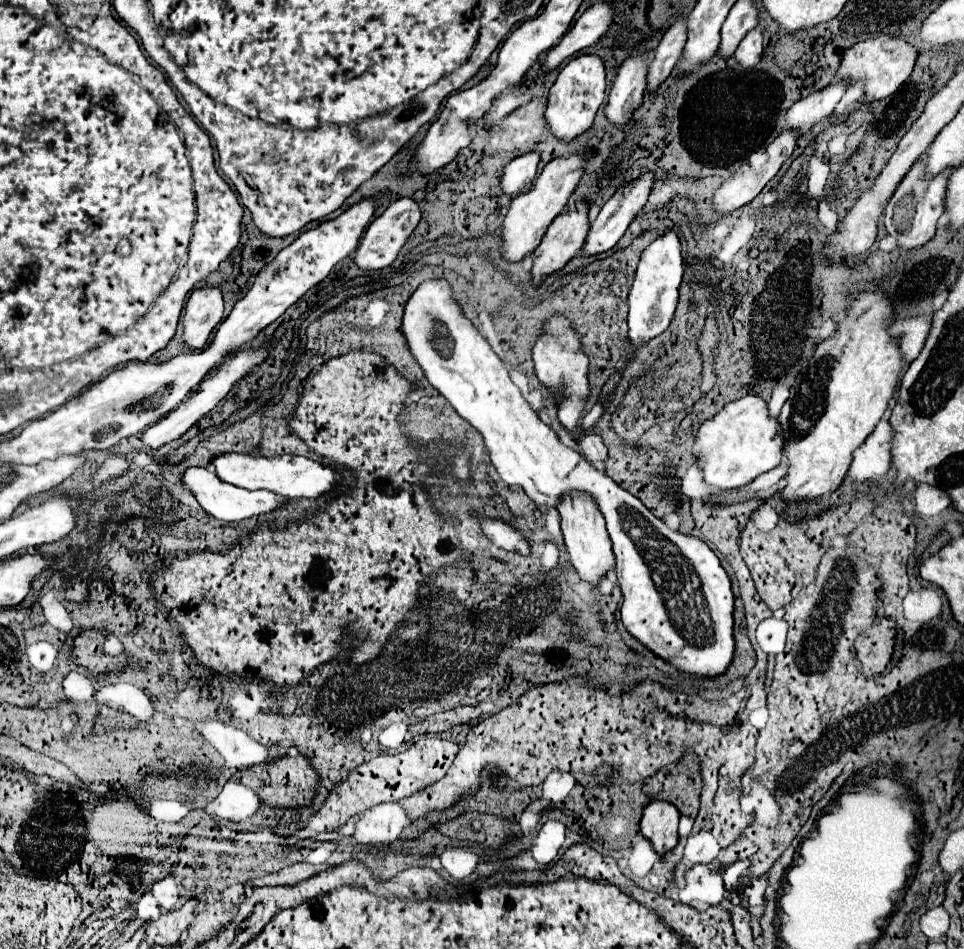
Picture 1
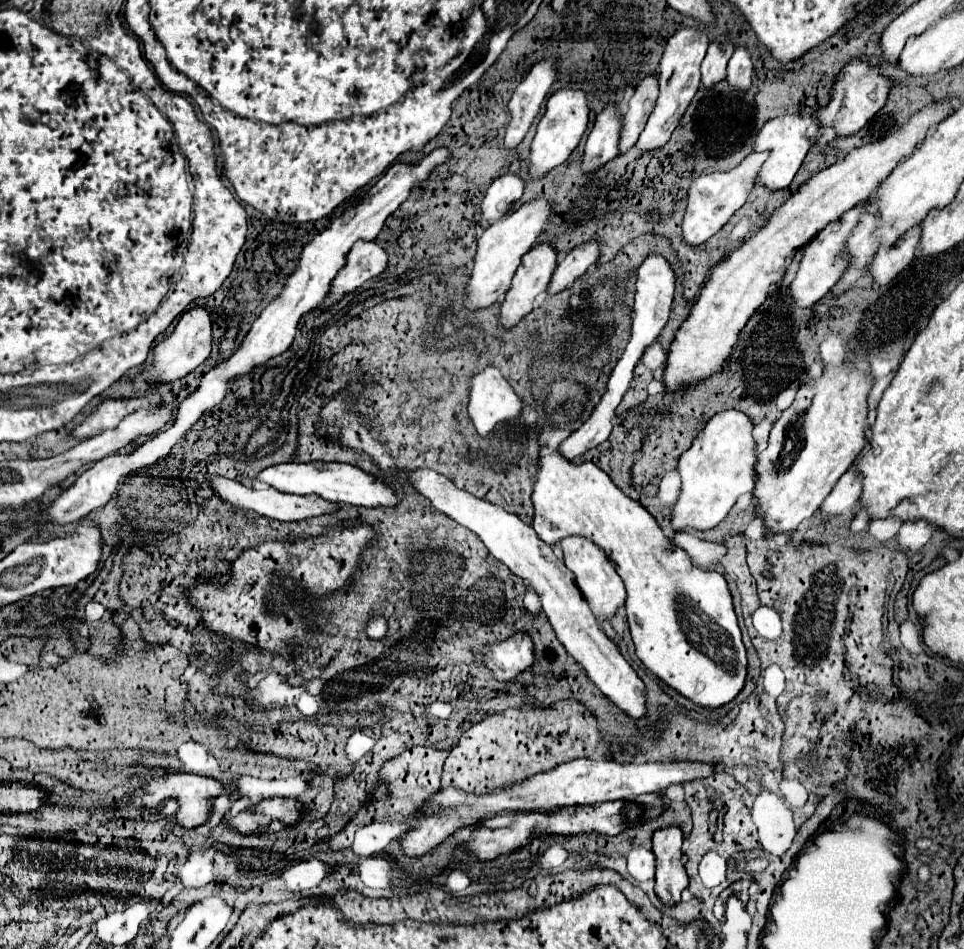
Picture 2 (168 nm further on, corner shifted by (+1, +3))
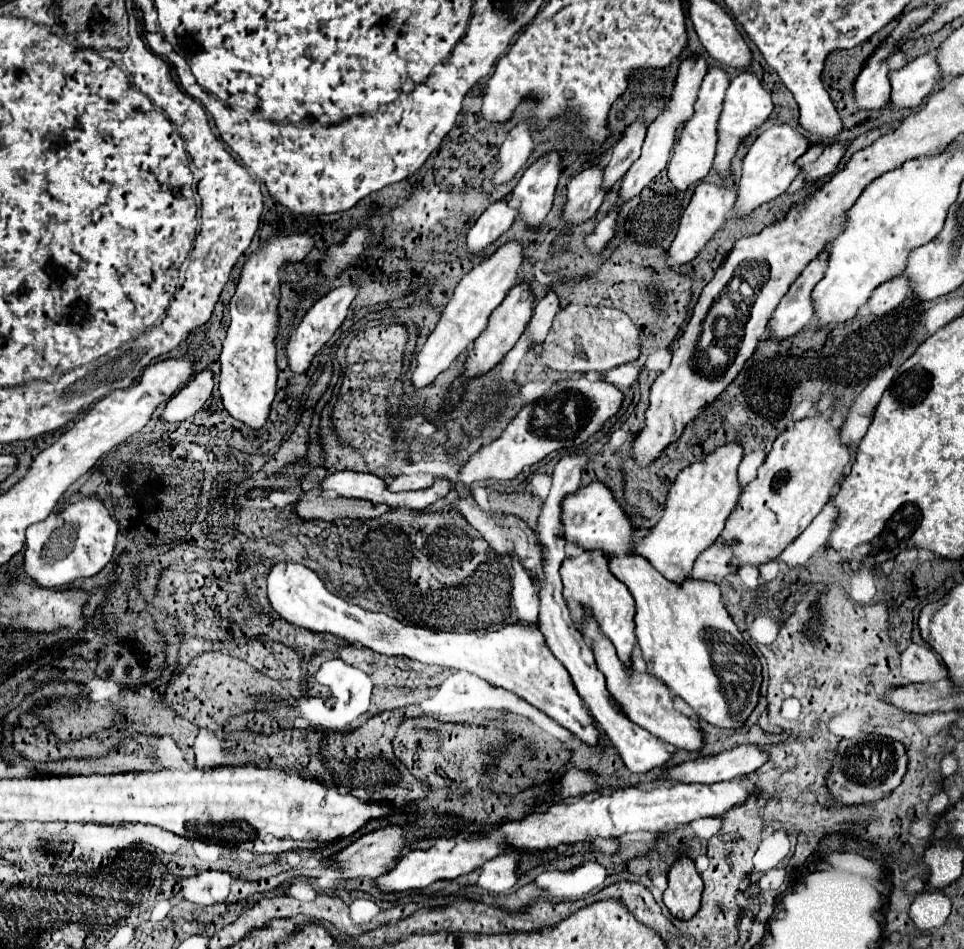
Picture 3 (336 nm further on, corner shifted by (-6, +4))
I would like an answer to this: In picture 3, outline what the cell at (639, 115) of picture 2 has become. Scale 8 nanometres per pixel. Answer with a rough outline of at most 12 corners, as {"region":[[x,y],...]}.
{"region":[[631,124],[603,172],[605,192],[625,176],[645,140],[645,124]]}

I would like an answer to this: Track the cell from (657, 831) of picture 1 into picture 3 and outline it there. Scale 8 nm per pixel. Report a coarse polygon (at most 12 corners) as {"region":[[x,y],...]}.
{"region":[[689,858],[669,872],[665,906],[679,920],[701,908],[703,880]]}

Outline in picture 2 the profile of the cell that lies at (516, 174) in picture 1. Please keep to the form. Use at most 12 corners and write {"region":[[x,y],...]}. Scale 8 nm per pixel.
{"region":[[518,173],[492,181],[482,199],[482,217],[498,221],[524,193]]}

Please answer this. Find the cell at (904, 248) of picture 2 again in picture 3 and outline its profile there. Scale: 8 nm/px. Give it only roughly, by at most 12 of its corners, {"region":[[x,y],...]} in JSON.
{"region":[[905,276],[881,284],[867,302],[879,318],[905,300]]}

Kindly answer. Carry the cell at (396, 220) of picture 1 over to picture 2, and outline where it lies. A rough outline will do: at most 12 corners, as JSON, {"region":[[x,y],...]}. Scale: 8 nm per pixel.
{"region":[[356,241],[332,281],[322,311],[378,277],[388,253],[378,241]]}

